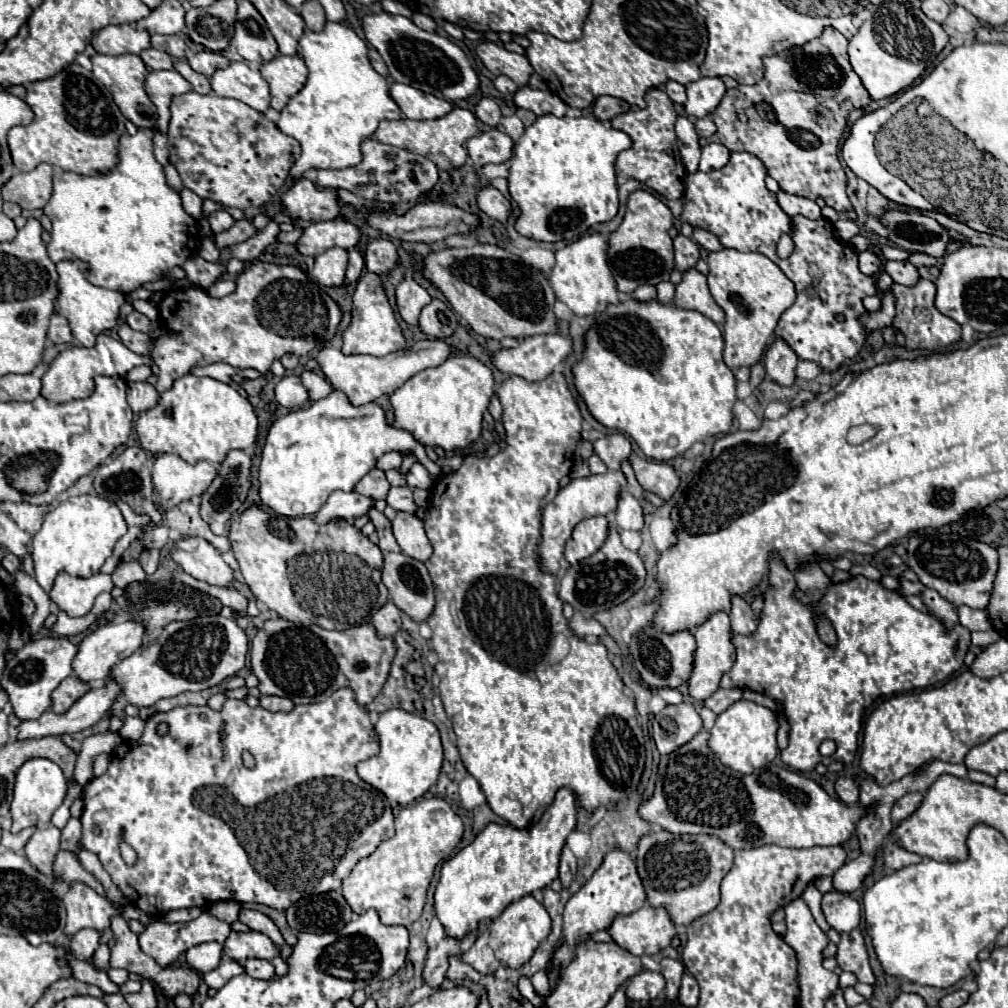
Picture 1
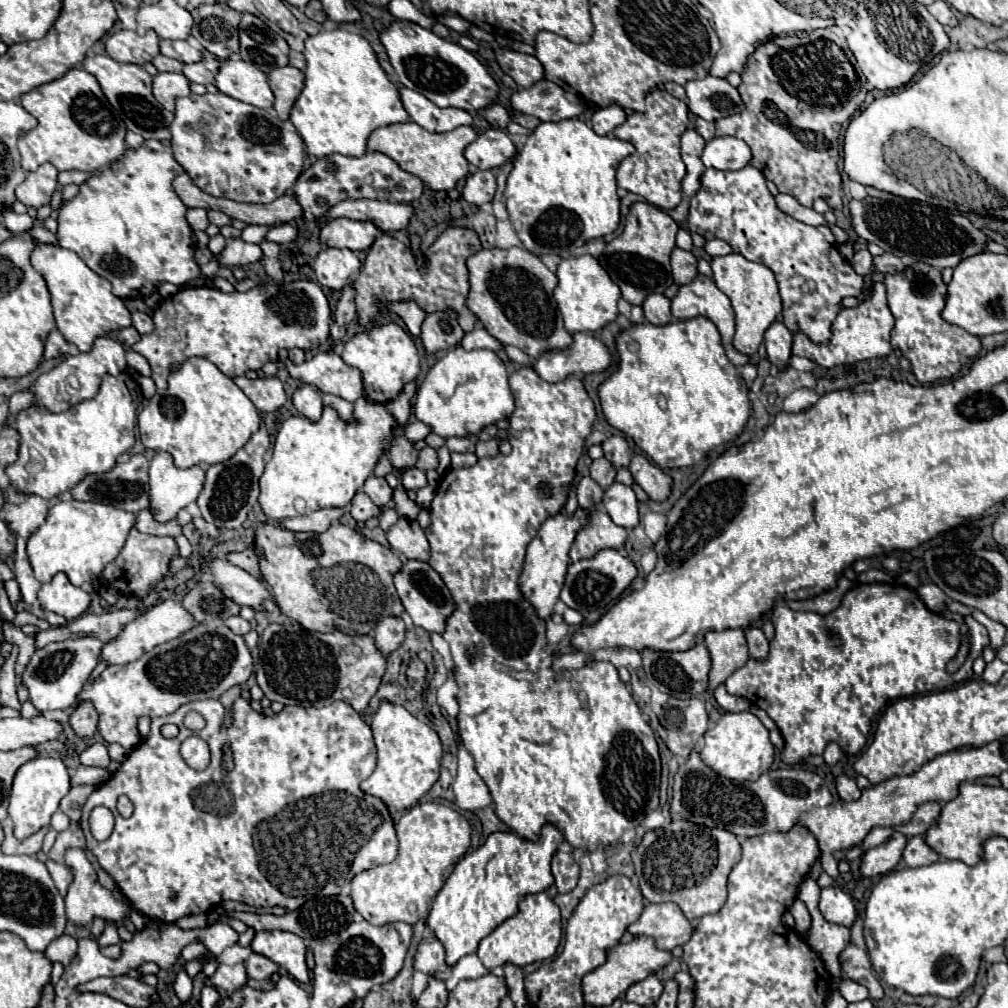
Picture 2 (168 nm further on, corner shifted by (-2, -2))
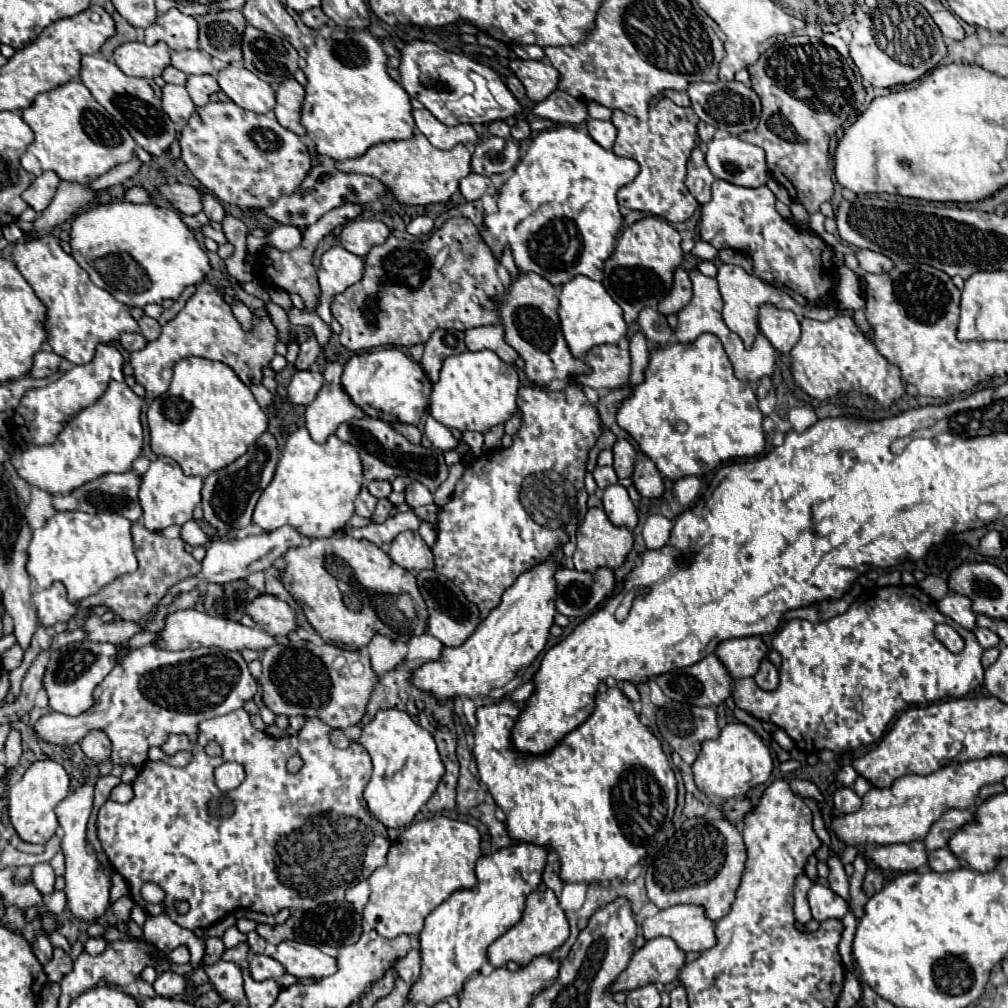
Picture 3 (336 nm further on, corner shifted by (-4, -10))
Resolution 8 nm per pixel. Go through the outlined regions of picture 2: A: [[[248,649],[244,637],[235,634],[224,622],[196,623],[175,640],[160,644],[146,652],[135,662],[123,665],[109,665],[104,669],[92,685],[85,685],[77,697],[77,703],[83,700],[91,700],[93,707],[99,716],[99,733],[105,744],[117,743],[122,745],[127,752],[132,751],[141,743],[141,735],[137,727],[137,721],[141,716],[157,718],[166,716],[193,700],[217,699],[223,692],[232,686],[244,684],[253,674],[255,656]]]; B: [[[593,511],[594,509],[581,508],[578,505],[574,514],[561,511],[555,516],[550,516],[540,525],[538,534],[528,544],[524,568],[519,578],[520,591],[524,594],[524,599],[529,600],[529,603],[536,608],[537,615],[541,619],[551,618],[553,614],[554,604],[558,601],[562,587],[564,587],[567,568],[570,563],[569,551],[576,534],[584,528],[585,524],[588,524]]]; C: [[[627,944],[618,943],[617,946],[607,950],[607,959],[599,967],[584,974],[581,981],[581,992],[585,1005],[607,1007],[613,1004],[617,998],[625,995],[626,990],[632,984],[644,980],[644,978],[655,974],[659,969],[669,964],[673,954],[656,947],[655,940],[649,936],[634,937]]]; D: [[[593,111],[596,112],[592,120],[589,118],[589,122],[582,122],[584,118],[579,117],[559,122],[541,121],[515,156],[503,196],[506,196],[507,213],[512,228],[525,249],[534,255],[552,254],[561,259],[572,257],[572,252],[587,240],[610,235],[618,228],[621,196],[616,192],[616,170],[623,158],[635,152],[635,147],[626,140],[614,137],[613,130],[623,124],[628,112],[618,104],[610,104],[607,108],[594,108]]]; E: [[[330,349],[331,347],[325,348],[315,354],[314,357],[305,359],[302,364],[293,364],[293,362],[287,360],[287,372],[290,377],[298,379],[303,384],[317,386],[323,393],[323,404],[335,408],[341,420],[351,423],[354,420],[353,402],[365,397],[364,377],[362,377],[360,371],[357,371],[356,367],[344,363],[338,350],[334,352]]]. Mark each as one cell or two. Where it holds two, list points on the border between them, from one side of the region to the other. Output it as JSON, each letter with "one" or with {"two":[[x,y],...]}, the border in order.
{"A":"one","B":"one","C":"one","D":{"two":[[589,121],[590,126],[598,134],[612,135]]},"E":{"two":[[323,393],[338,395],[352,403]]}}

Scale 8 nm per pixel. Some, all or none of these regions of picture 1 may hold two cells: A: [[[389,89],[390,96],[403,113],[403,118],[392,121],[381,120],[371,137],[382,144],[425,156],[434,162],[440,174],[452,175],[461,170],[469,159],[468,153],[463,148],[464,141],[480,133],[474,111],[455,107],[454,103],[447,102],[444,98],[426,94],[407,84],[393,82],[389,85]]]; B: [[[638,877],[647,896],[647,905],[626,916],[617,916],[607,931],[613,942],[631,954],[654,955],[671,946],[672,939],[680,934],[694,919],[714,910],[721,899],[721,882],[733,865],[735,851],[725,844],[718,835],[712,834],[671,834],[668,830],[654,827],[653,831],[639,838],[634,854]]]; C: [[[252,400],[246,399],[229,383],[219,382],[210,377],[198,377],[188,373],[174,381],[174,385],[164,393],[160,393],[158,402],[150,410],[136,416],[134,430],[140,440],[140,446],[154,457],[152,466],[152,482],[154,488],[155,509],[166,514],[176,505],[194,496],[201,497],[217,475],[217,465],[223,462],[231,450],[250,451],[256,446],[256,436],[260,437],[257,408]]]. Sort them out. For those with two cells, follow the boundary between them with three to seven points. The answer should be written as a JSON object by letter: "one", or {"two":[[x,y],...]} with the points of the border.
{"A":{"two":[[455,107],[446,115],[435,119],[410,119],[403,117]]},"B":{"two":[[648,904],[662,906],[669,914],[671,921],[680,930]]},"C":{"two":[[153,456],[169,452],[175,453],[185,461],[204,460],[216,465]]}}

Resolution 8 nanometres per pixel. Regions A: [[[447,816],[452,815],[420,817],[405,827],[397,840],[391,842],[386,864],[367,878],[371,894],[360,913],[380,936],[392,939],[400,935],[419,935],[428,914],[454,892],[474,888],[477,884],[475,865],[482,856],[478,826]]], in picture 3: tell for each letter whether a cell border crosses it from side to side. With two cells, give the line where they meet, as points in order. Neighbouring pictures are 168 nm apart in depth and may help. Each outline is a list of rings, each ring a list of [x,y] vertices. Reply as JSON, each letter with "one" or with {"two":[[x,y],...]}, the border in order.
{"A":"one"}

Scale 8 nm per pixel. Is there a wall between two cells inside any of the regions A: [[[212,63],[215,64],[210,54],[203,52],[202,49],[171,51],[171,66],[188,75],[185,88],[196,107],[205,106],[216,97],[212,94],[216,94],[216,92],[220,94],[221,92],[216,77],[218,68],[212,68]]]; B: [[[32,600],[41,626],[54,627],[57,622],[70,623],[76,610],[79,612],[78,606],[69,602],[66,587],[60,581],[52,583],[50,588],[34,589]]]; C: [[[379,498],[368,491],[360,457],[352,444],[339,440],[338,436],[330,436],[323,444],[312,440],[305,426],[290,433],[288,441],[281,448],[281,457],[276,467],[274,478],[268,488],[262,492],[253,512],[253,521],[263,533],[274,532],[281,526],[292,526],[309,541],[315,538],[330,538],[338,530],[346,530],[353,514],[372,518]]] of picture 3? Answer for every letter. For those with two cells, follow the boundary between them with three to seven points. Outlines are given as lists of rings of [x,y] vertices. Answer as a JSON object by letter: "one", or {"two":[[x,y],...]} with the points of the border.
{"A":{"two":[[188,75],[207,73],[215,76]]},"B":"one","C":{"two":[[365,483],[353,499],[355,513]]}}

